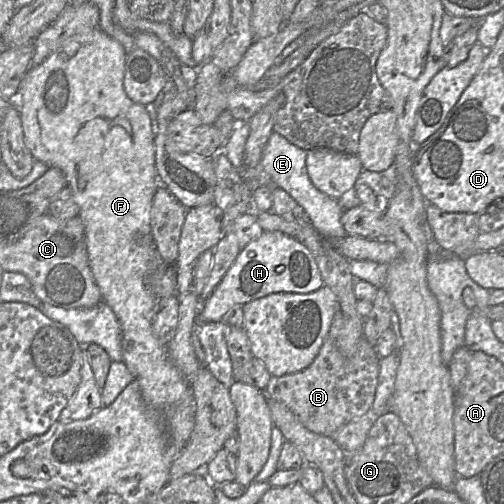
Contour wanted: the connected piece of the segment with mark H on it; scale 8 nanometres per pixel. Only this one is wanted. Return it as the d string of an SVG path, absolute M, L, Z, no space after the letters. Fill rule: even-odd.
M264 231L241 249L235 262L213 293L203 303L199 299L198 324L223 321L234 305L244 305L272 293L306 294L324 285L318 265L310 251L297 239L278 231Z

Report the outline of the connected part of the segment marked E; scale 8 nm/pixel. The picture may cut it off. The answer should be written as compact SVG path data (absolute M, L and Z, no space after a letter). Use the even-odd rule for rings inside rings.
M273 131L265 145L258 166L260 177L252 178L252 180L254 183L272 184L286 191L305 210L322 237L329 243L338 243L348 235L341 224L344 210L338 200L328 197L312 183L306 168L308 152Z

